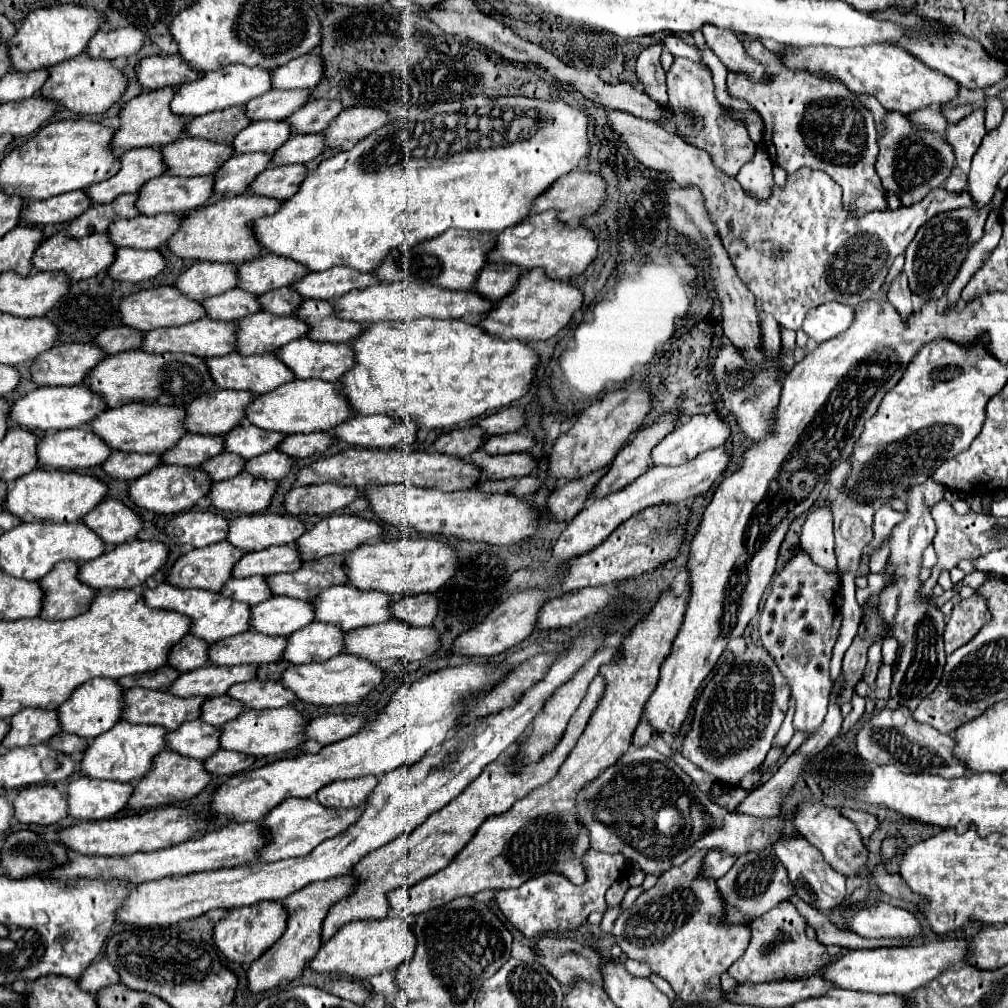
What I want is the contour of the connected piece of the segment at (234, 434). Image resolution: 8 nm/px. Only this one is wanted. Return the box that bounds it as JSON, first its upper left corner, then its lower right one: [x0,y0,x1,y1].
[226,425,284,459]

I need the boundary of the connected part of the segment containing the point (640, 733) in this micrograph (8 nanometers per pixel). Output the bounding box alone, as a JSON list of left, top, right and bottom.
[632,720,652,747]

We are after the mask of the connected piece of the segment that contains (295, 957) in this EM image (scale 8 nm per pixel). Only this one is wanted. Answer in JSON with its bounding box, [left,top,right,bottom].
[248,873,358,995]

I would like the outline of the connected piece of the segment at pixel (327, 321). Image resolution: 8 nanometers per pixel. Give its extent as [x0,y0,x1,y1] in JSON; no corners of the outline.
[296,299,362,343]

